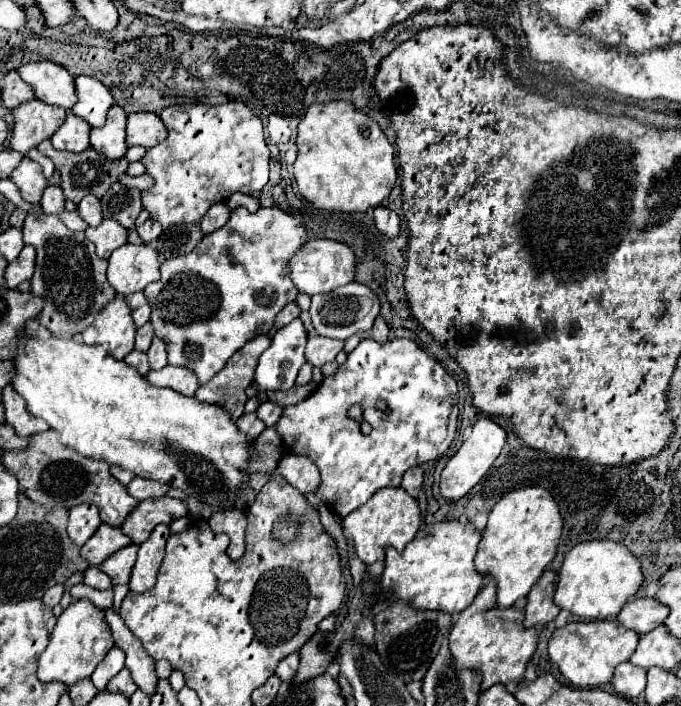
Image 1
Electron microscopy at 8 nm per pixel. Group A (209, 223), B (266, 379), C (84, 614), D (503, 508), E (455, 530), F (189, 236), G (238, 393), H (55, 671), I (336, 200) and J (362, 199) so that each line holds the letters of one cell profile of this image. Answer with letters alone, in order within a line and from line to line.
A
B
C H
D
E
F
G
I J

